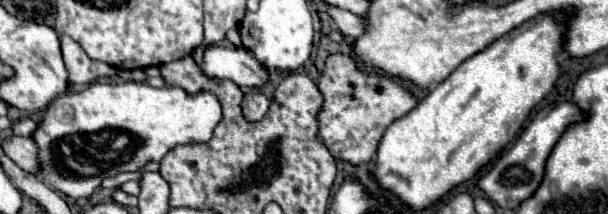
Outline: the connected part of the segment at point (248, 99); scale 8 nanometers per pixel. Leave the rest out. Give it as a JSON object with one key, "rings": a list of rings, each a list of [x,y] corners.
{"rings":[[[252,92],[252,94],[244,94],[242,98],[242,114],[248,122],[258,122],[266,112],[268,112],[268,98],[260,92]]]}

